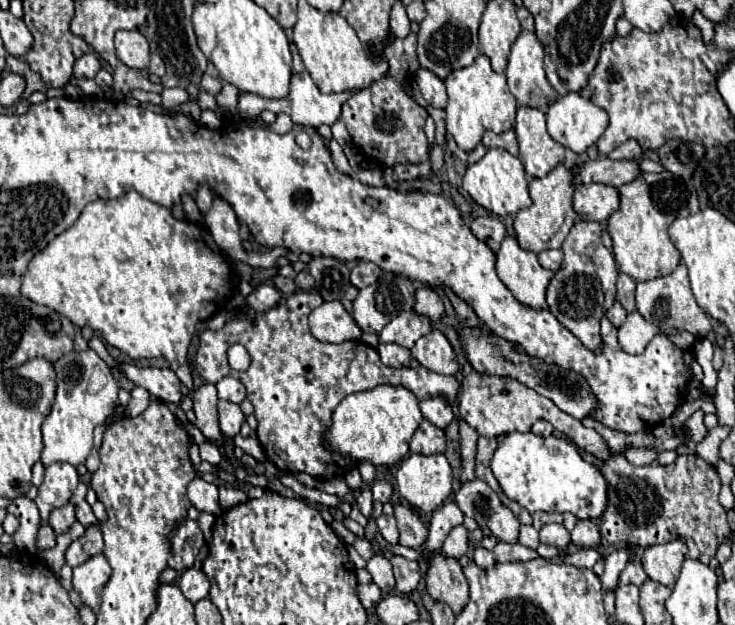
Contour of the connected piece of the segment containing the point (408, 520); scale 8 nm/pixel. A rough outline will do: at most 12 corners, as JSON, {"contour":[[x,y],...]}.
{"contour":[[401,504],[395,506],[399,544],[421,548],[427,526]]}

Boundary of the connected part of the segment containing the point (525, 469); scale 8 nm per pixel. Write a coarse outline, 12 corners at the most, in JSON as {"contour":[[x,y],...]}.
{"contour":[[507,434],[491,458],[529,512],[599,520],[607,480],[567,438]]}

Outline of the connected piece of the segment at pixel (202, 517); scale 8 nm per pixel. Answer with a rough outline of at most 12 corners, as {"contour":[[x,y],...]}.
{"contour":[[200,512],[197,521],[206,542],[212,538],[214,516]]}

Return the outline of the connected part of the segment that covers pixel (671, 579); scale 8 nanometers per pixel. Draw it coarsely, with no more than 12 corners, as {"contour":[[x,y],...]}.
{"contour":[[685,542],[645,548],[641,560],[651,580],[673,588]]}

